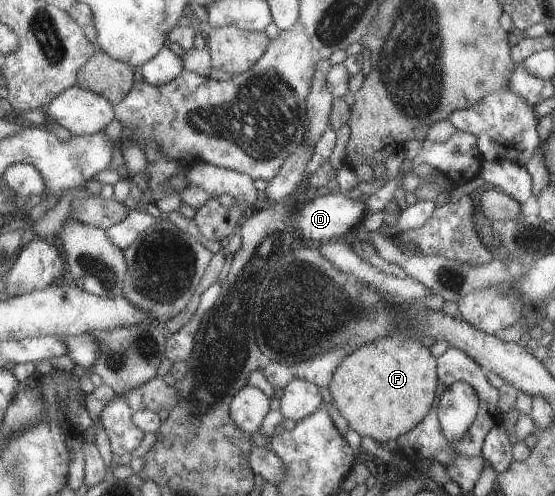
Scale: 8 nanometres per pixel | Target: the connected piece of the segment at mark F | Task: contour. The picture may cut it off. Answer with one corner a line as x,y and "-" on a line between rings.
394,335
358,346
348,353
336,365
327,388
332,397
332,404
346,421
348,429
352,429
360,437
370,437
378,445
384,446
388,439
396,439
406,433
426,415
434,403
436,385
435,357
430,354
429,348
419,341

